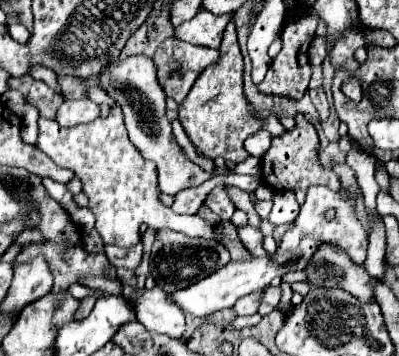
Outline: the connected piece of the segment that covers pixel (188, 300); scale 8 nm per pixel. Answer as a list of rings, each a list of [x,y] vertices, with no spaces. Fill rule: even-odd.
[[[335,164],[333,170],[339,170],[341,186],[345,190],[349,190],[349,200],[343,200],[339,196],[339,192],[331,192],[327,188],[315,188],[315,186],[309,188],[305,204],[301,206],[301,212],[299,212],[293,228],[285,232],[283,242],[281,242],[281,246],[277,248],[277,252],[273,256],[269,256],[269,258],[251,258],[251,260],[245,260],[245,262],[233,262],[231,260],[227,266],[223,266],[215,274],[199,280],[197,284],[191,284],[183,290],[177,290],[175,294],[169,294],[169,298],[183,312],[189,312],[193,316],[209,316],[217,310],[231,308],[241,296],[247,296],[255,290],[265,288],[275,276],[283,276],[285,272],[291,272],[291,270],[303,270],[307,266],[309,258],[313,256],[313,252],[317,250],[319,242],[337,244],[337,246],[341,246],[349,252],[353,262],[363,264],[365,254],[367,254],[367,234],[365,234],[361,222],[355,218],[355,212],[353,212],[353,202],[355,202],[357,192],[359,192],[355,172],[347,164]],[[329,208],[337,210],[337,218],[331,220],[331,222],[327,222],[327,218],[325,218],[325,212]]]

